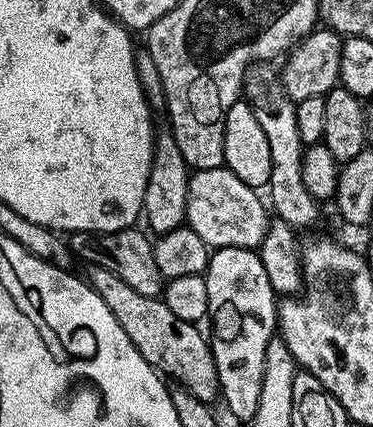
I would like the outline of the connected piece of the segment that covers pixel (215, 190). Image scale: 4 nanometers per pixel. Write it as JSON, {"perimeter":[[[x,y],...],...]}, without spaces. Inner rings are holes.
{"perimeter":[[[226,166],[196,170],[188,179],[186,225],[197,232],[209,248],[256,249],[264,240],[269,221],[266,203],[262,203],[257,194],[254,187],[238,179]]]}

